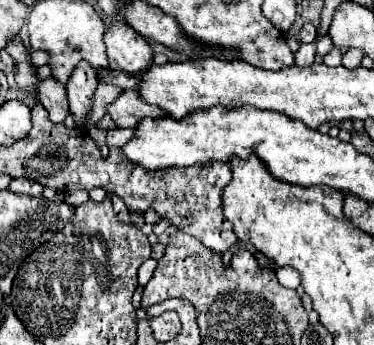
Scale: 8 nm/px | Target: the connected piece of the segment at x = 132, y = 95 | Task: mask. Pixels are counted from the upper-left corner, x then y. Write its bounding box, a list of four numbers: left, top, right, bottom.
[108,90,166,128]

